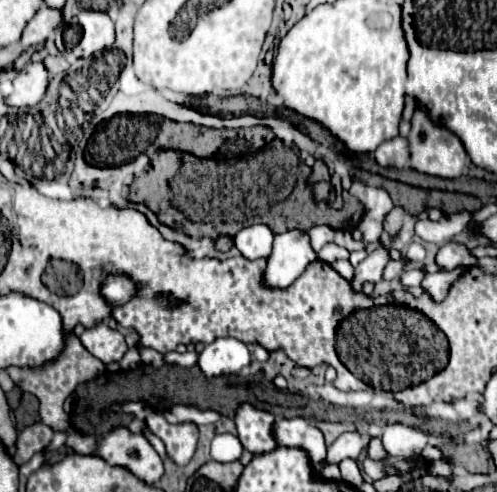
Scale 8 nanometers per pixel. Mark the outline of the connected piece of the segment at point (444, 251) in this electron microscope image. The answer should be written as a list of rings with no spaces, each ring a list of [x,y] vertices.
[[[447,243],[435,255],[435,263],[439,265],[441,271],[451,271],[457,265],[467,265],[469,267],[469,265],[477,263],[477,259],[471,257],[469,251],[463,245],[459,245],[459,243]]]

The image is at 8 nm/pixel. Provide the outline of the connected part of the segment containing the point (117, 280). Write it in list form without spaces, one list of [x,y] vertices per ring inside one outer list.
[[[121,273],[105,275],[99,293],[107,305],[121,307],[121,305],[129,303],[129,299],[137,297],[137,283],[133,283],[133,279],[129,279],[129,275],[121,275]]]

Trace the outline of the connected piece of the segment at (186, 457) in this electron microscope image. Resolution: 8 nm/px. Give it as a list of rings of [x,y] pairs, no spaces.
[[[151,411],[145,423],[151,433],[165,443],[167,455],[173,463],[183,467],[191,461],[199,441],[199,431],[195,423],[169,423],[161,411]]]

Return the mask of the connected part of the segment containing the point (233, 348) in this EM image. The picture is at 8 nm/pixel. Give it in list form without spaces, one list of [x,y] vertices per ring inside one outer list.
[[[221,337],[205,345],[199,353],[199,367],[207,377],[237,375],[243,367],[251,363],[251,351],[237,339]]]

